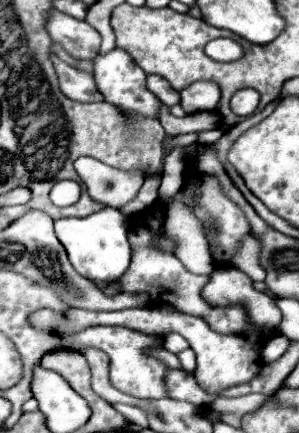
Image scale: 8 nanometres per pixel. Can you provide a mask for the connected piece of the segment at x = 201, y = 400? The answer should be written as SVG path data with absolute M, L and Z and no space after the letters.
M170 370L168 378L166 378L166 386L168 386L168 396L176 398L176 400L188 400L196 406L210 406L210 402L216 396L210 396L208 392L204 392L198 382L194 380L192 374L188 374L183 370Z

